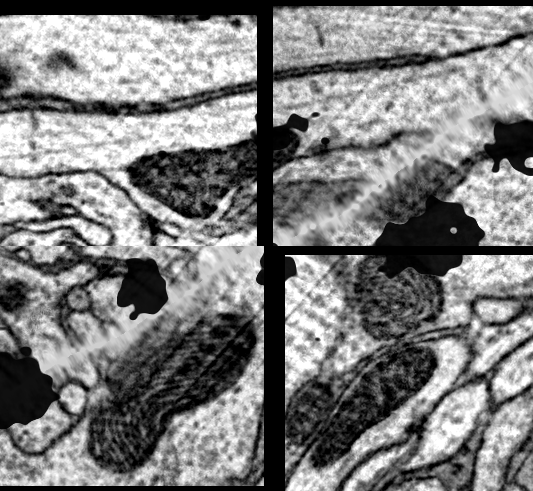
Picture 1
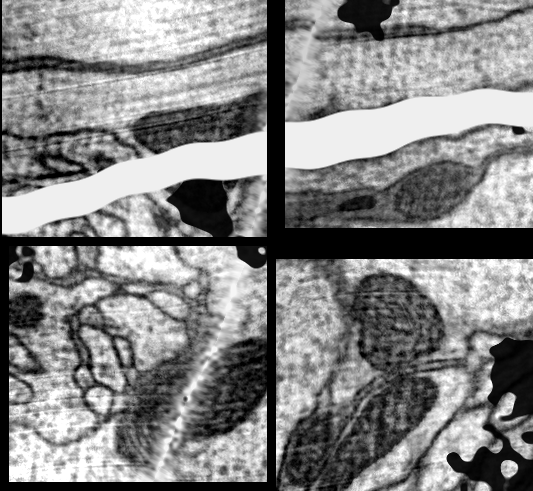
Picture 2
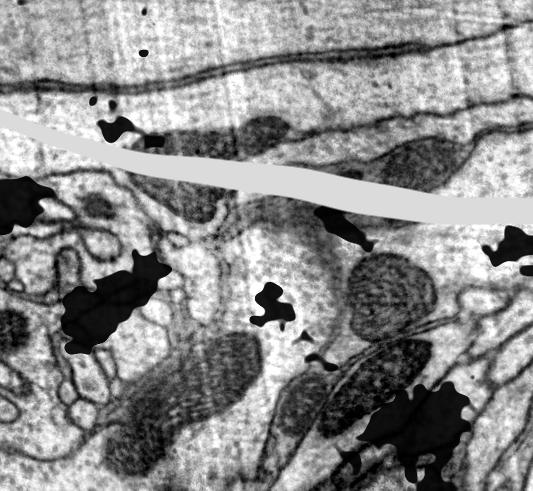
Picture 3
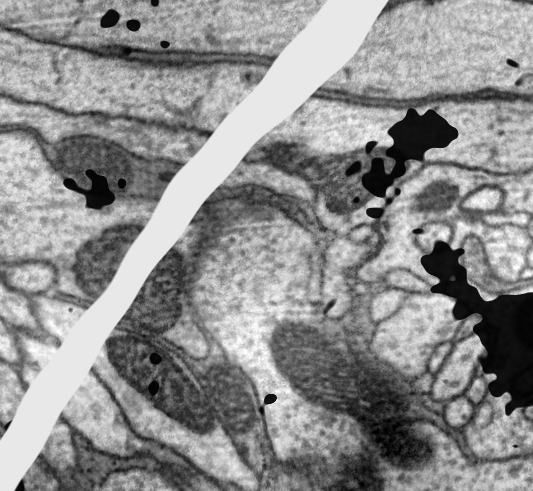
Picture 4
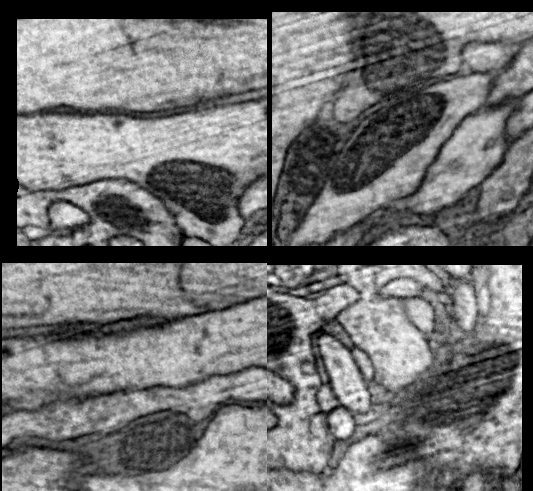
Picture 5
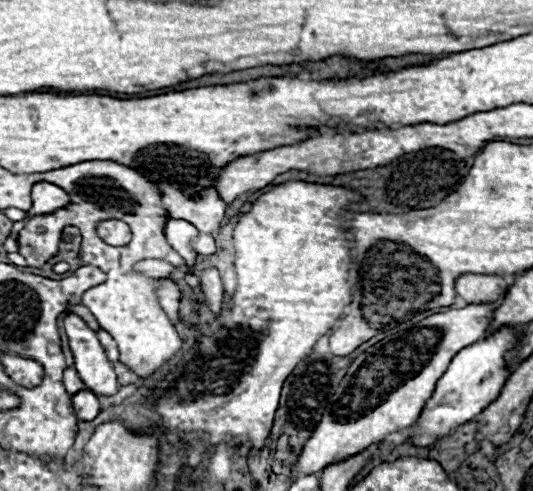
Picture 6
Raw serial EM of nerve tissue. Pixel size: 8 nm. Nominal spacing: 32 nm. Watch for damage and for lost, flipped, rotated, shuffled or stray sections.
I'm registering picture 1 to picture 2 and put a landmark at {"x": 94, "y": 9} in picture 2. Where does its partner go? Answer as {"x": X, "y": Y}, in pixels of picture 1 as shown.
{"x": 87, "y": 49}

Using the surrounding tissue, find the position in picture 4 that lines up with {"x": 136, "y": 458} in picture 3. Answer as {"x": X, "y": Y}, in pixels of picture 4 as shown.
{"x": 402, "y": 453}

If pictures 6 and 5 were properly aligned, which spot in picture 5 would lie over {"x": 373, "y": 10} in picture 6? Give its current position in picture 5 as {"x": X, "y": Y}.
{"x": 108, "y": 273}

